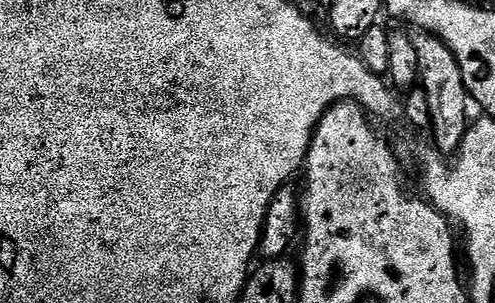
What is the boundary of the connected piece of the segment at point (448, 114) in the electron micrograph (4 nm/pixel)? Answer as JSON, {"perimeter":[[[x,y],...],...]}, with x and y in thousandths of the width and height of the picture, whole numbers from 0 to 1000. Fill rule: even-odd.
{"perimeter":[[[838,99],[828,116],[832,149],[840,149],[840,201],[848,294],[861,310],[861,343],[869,363],[867,429],[877,432],[875,482],[895,505],[923,502],[933,482],[945,429],[941,376],[954,356],[954,330],[937,281],[937,241],[905,149],[895,129],[867,116],[861,102]]]}

